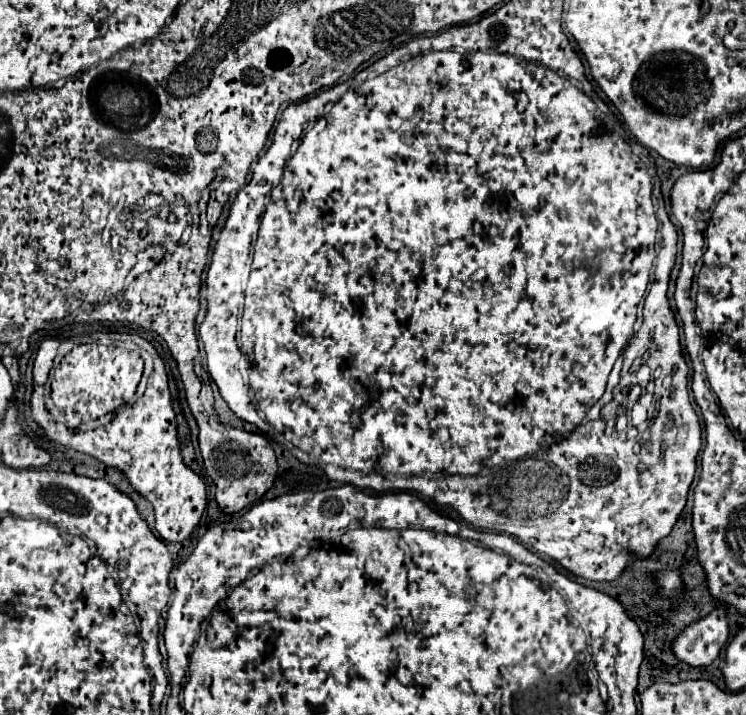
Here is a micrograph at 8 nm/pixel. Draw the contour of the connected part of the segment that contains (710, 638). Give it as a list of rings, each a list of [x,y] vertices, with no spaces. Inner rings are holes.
[[[709,615],[703,621],[691,623],[675,641],[673,653],[679,661],[693,667],[713,663],[727,643],[729,627],[723,625],[723,615]]]

